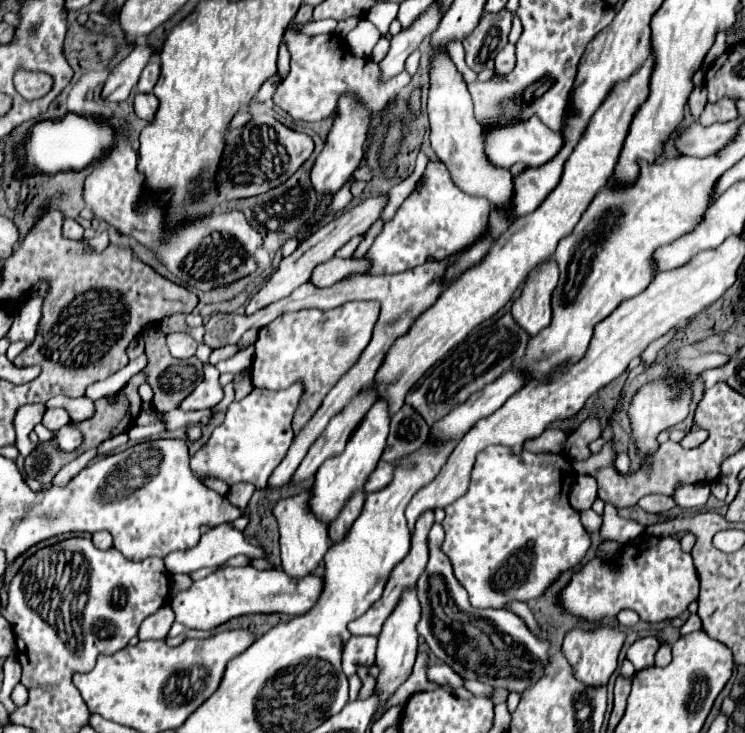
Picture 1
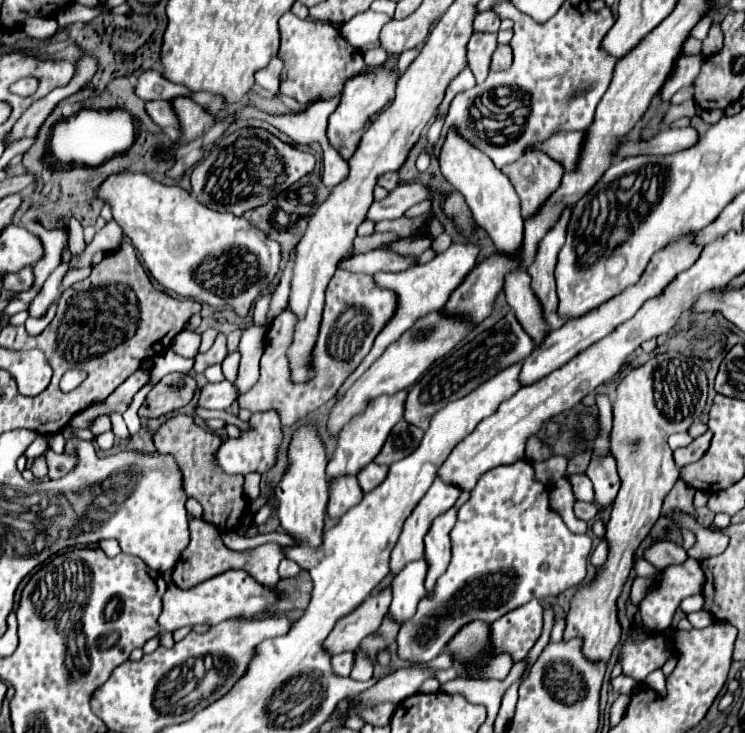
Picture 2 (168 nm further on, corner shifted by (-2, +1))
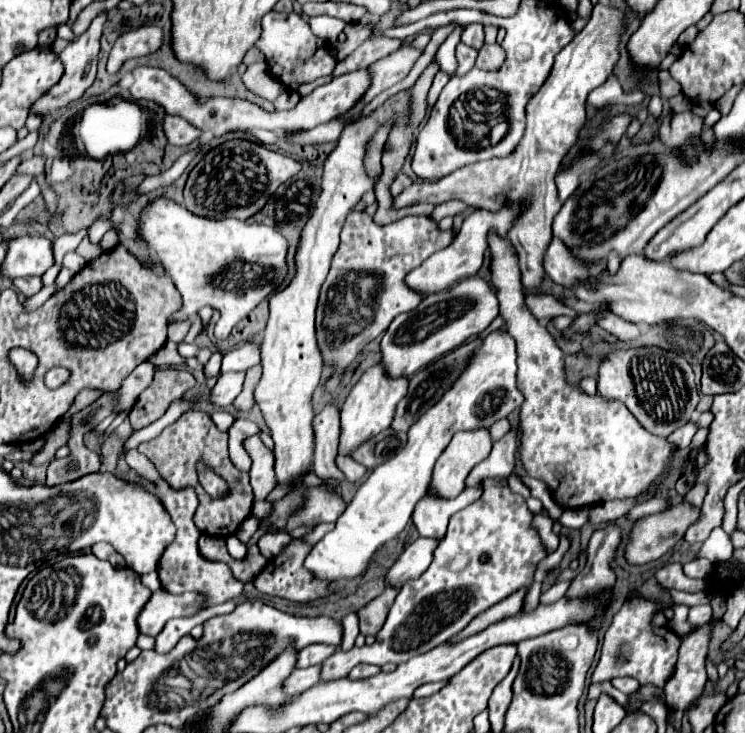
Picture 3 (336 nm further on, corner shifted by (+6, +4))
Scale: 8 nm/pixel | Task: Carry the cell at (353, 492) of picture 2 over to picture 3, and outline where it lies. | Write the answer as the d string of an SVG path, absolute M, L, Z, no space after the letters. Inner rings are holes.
M335 406L323 408L315 420L315 458L313 472L319 480L337 480L343 482L345 474L337 468L337 446L339 446L339 412Z

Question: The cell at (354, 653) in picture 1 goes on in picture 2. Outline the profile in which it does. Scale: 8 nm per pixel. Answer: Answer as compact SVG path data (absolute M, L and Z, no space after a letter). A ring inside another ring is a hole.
M339 653L333 657L333 671L337 671L337 675L349 675L351 667L353 667L353 653Z

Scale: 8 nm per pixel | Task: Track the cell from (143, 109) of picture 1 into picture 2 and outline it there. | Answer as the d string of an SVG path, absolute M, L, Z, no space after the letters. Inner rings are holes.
M149 101L145 107L147 107L147 113L151 115L151 119L159 127L179 129L179 119L175 115L175 109L173 109L171 101Z

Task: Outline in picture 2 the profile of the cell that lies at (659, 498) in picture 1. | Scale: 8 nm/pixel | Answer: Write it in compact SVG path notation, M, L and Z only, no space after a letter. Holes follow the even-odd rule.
M677 513L677 519L679 519L687 529L691 529L691 531L695 533L695 537L697 537L695 545L687 551L687 555L693 557L695 561L707 559L707 557L711 557L711 555L719 555L719 553L723 553L723 551L727 549L729 537L727 537L725 533L705 529L705 527L701 527L701 525L699 525L693 517L689 517L689 515L679 515L679 513Z

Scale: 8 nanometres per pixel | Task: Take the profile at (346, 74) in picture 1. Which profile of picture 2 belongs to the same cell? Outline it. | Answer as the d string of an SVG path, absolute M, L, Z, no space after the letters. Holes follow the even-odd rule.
M285 13L279 19L279 33L281 33L279 57L283 59L279 93L293 97L299 103L307 103L313 97L325 99L341 93L345 81L365 69L363 55L355 51L351 45L347 51L343 41L339 41L337 29L333 29L329 23L307 21L295 17L293 13Z

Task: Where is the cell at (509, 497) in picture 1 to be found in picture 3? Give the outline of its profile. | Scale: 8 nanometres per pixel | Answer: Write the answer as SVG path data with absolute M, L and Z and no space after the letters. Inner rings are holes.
M487 478L487 480L483 480L481 482L483 484L481 498L475 500L473 504L465 506L461 512L451 516L449 530L447 530L445 538L439 542L431 566L417 580L411 580L409 584L405 584L405 588L401 588L401 592L395 598L393 608L389 610L385 626L377 634L375 644L373 646L363 646L363 648L355 646L349 652L337 650L335 654L331 654L323 662L323 676L321 676L321 680L343 678L343 676L347 676L351 672L353 666L357 666L361 662L377 664L377 666L383 666L387 662L403 664L409 658L425 654L425 652L433 650L435 646L447 642L451 636L461 632L475 616L479 616L487 608L495 606L497 602L505 600L513 592L517 592L521 588L531 588L537 564L547 558L547 548L545 548L537 528L533 526L535 514L527 508L523 496L511 492L509 486L501 486L503 480L505 478ZM457 556L467 556L467 564L459 572L455 572L451 568L451 564L455 562Z

